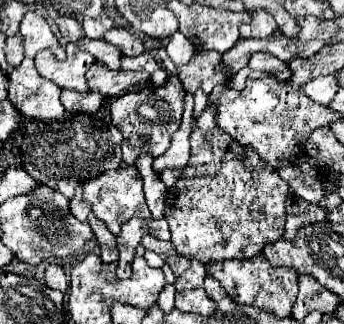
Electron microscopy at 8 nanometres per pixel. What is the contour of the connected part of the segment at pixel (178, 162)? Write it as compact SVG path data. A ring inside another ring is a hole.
M187 94L185 96L185 112L183 112L183 122L179 126L179 130L173 134L173 140L171 140L171 146L165 154L157 156L155 158L155 172L161 172L165 168L183 168L187 164L187 158L189 158L189 134L195 126L195 120L193 120L193 96Z

